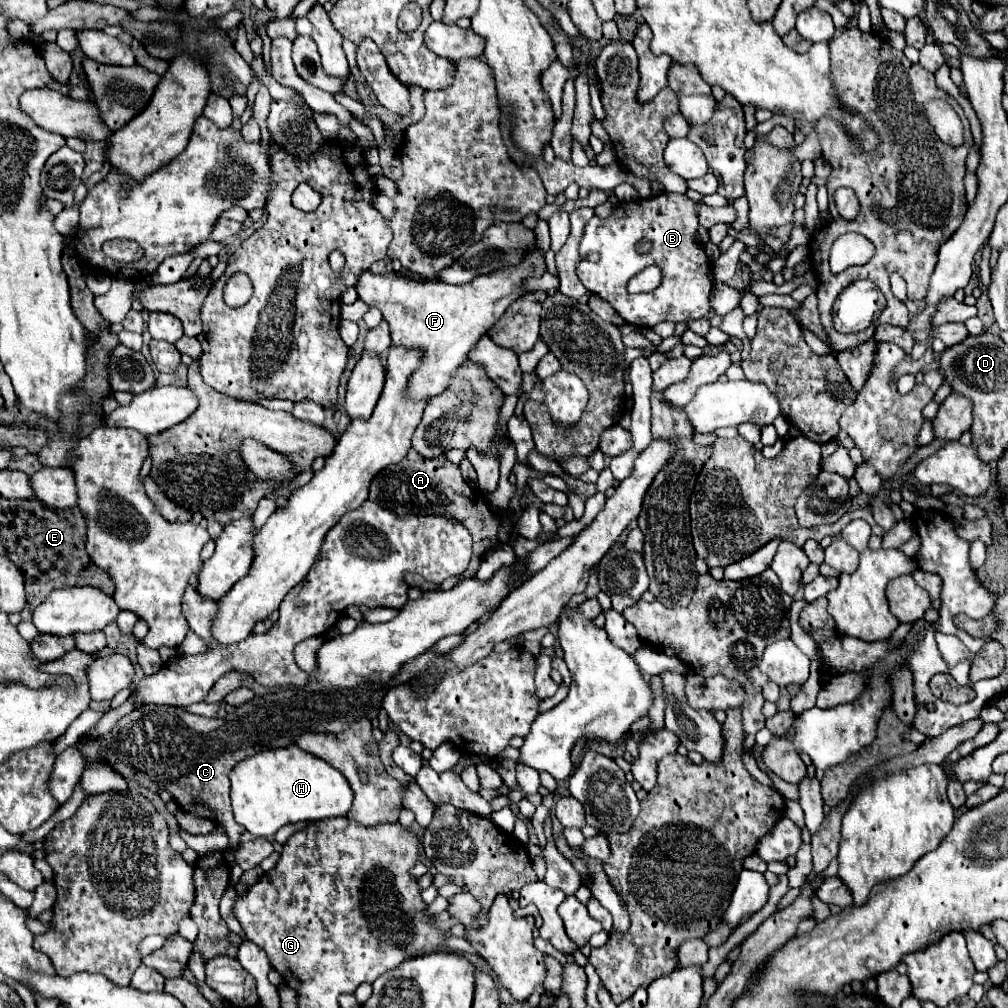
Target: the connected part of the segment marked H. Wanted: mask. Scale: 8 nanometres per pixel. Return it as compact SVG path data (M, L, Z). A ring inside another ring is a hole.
M296 744L242 760L232 770L230 782L234 818L256 838L272 838L278 828L294 822L346 816L354 800L354 792L340 770Z

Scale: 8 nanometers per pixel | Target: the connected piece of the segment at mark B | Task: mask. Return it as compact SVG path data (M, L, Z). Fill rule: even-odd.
M659 193L658 196L644 200L632 200L632 202L620 202L614 212L600 220L600 218L592 218L586 224L584 230L584 238L580 242L580 264L576 268L576 274L580 278L580 282L588 288L588 292L604 298L628 324L634 324L638 328L652 328L658 322L670 320L670 322L688 322L694 318L702 318L708 308L710 308L710 294L712 294L712 282L710 282L710 266L708 266L708 258L704 254L704 248L697 243L697 230L699 227L696 206L700 202L694 202L686 196L679 193ZM596 252L600 254L598 262L590 262L586 258L586 254ZM656 264L662 268L662 284L650 292L650 294L630 294L626 290L628 280L638 274L640 270L644 270L646 266Z

